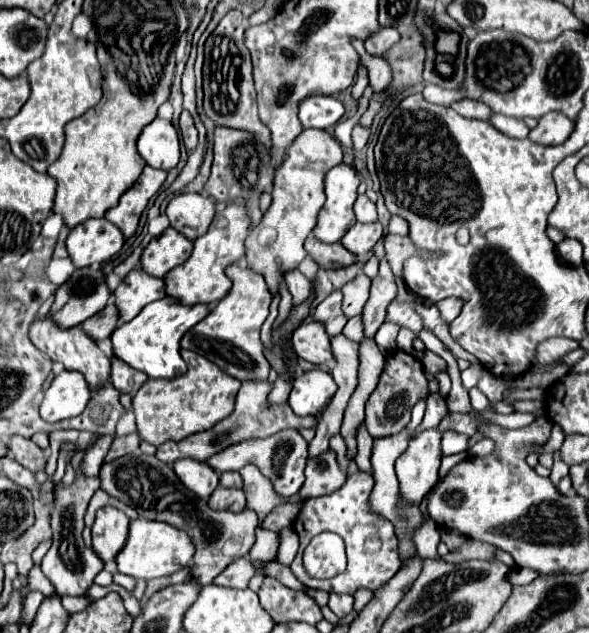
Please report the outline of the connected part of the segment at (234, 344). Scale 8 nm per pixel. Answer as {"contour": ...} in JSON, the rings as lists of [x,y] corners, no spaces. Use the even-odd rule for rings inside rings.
{"contour":[[[237,264],[227,266],[225,274],[231,278],[233,288],[229,294],[211,308],[209,316],[201,320],[197,326],[193,326],[181,340],[181,346],[185,350],[193,350],[207,360],[213,360],[221,370],[225,370],[229,376],[245,382],[245,380],[257,380],[265,382],[269,378],[269,362],[263,356],[263,342],[259,338],[259,330],[269,316],[271,306],[271,292],[263,280],[263,276],[251,268],[241,268]]]}

